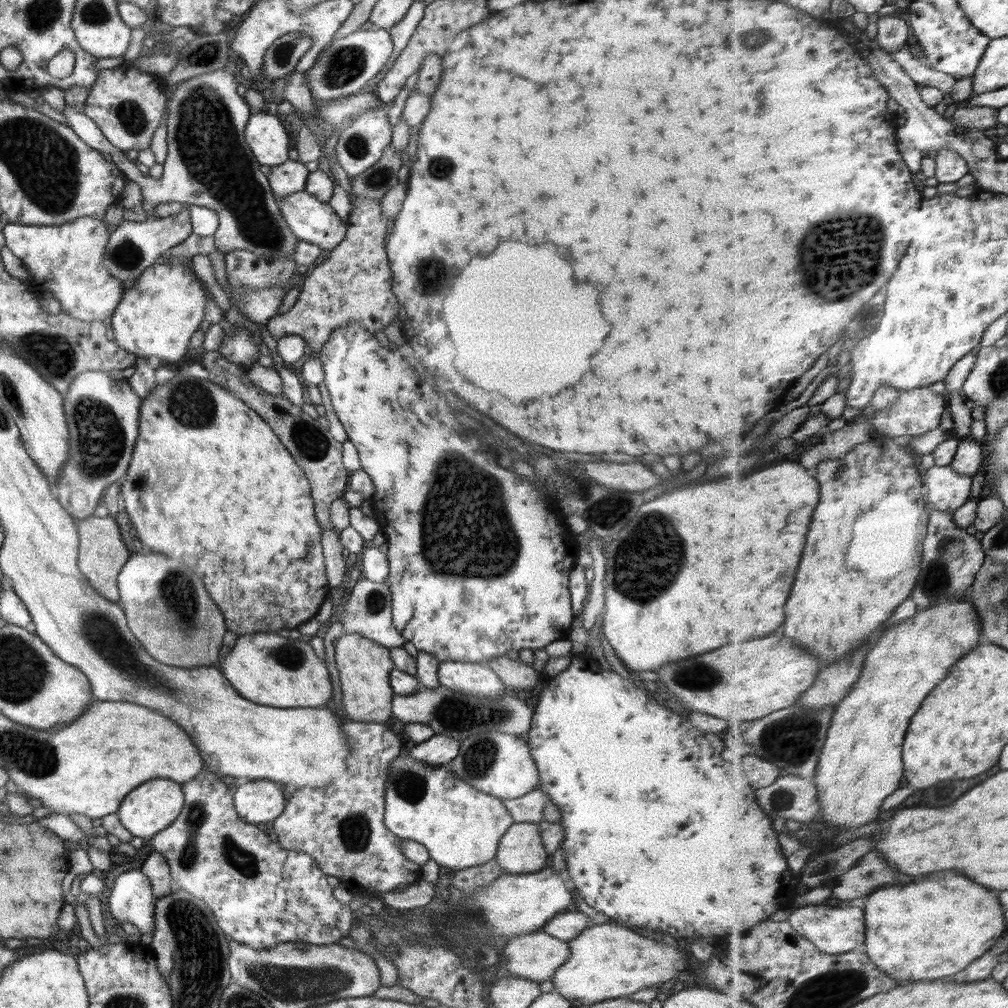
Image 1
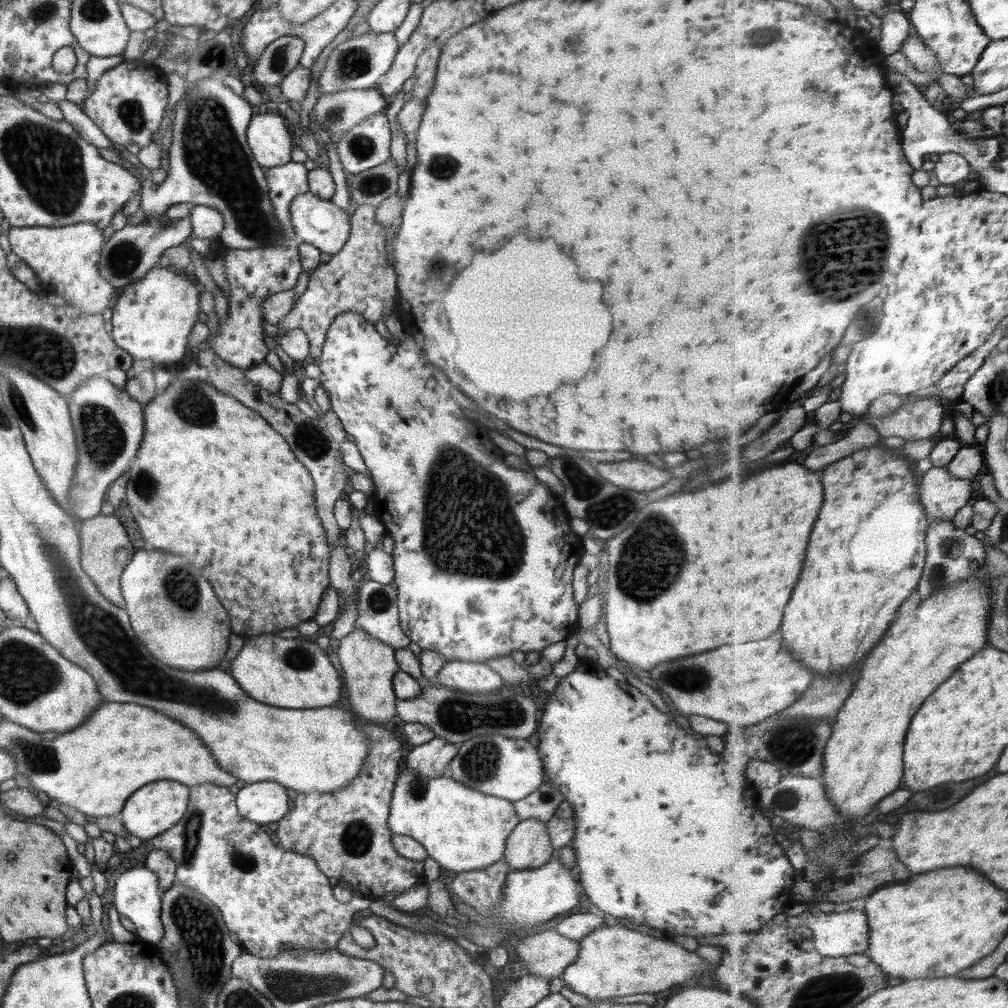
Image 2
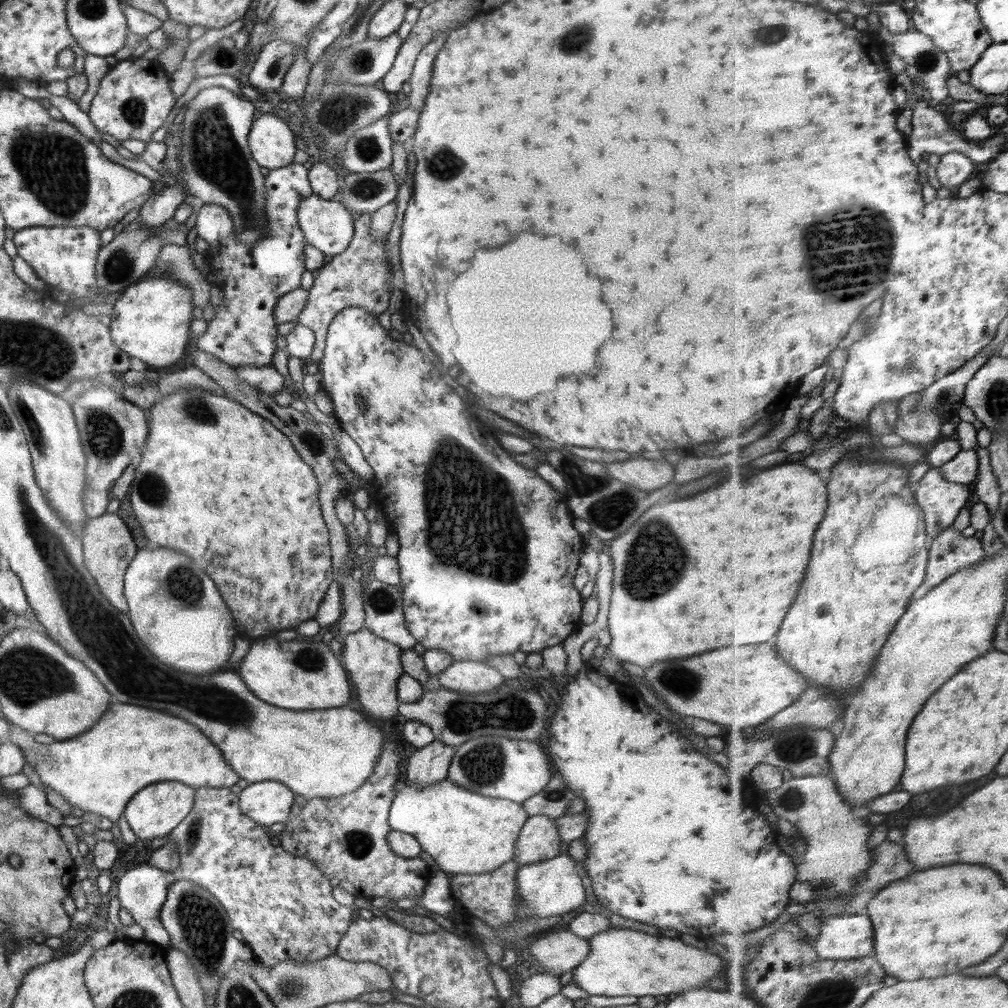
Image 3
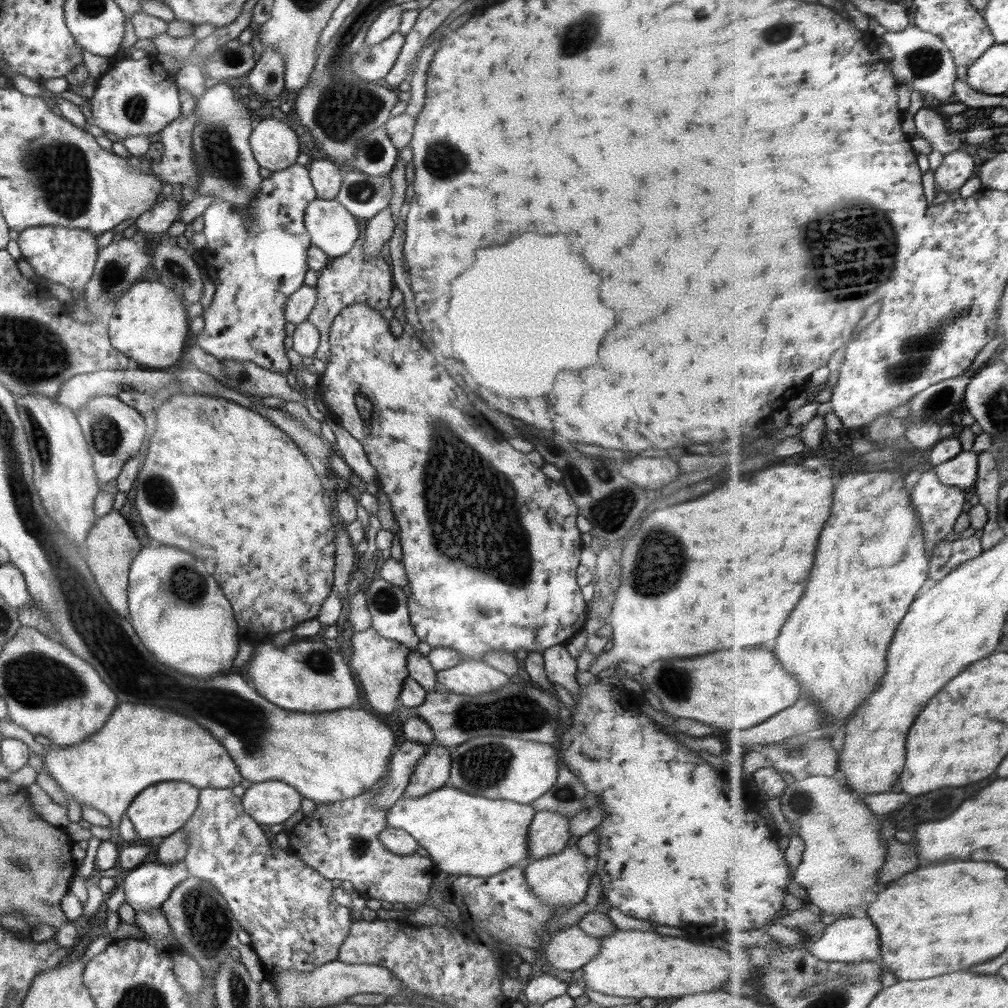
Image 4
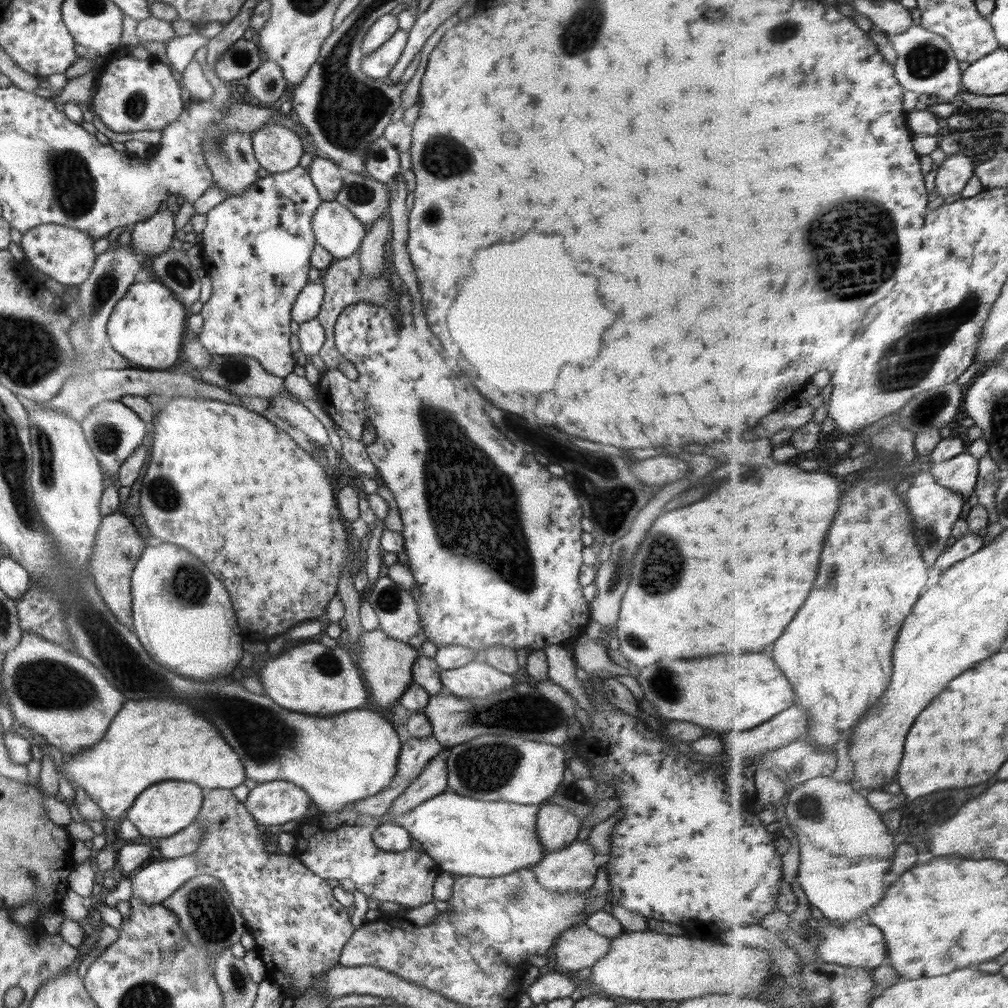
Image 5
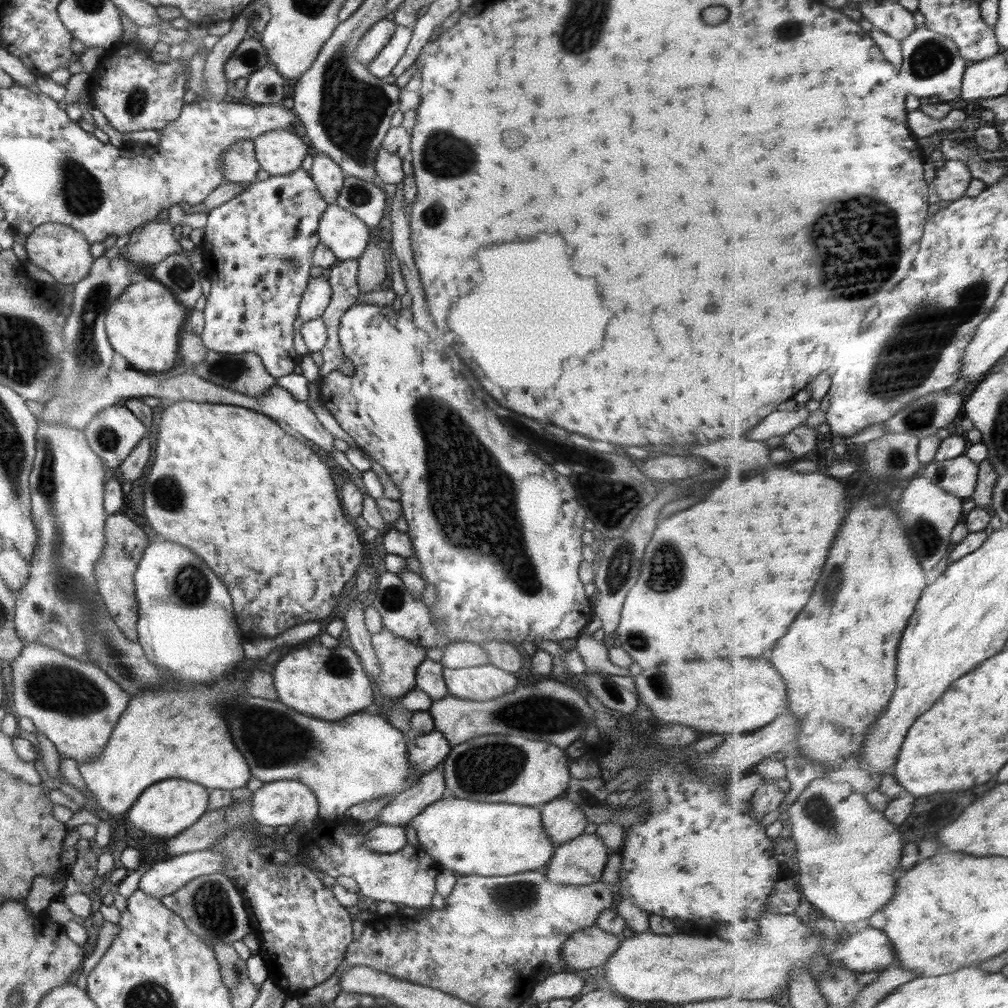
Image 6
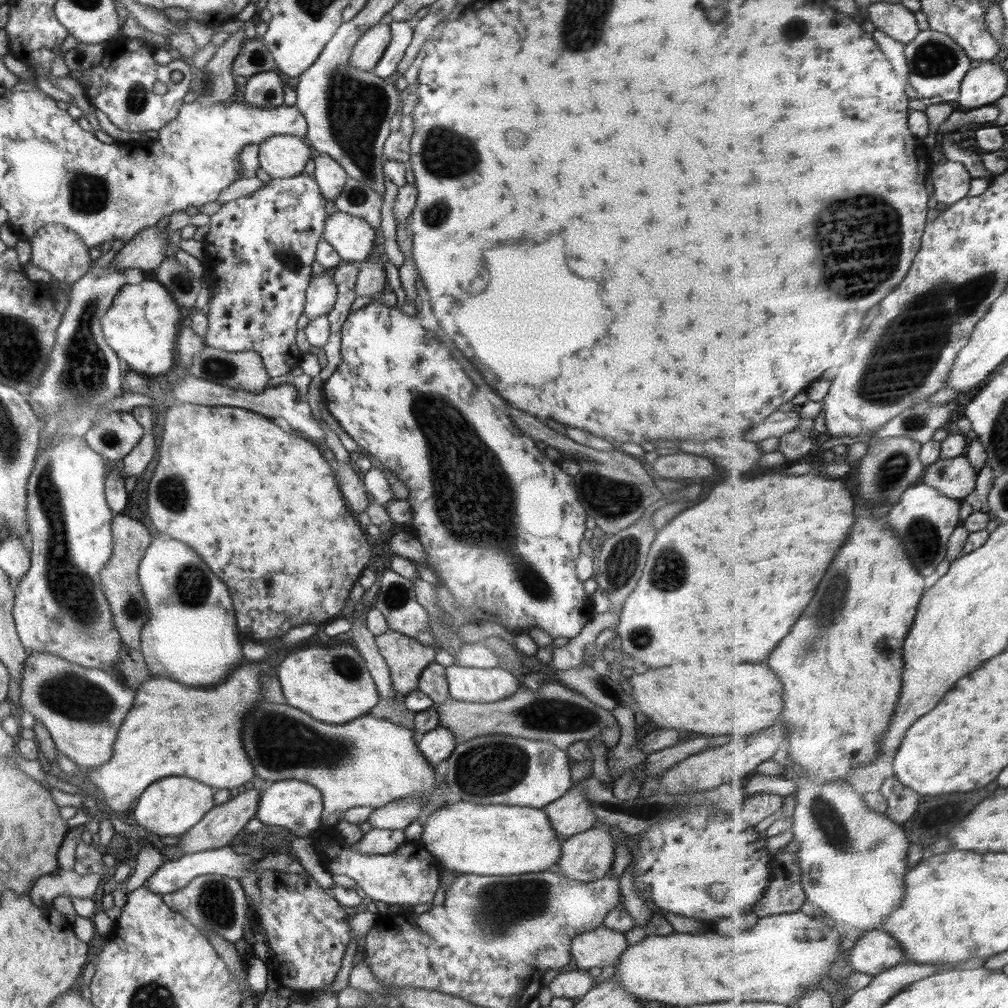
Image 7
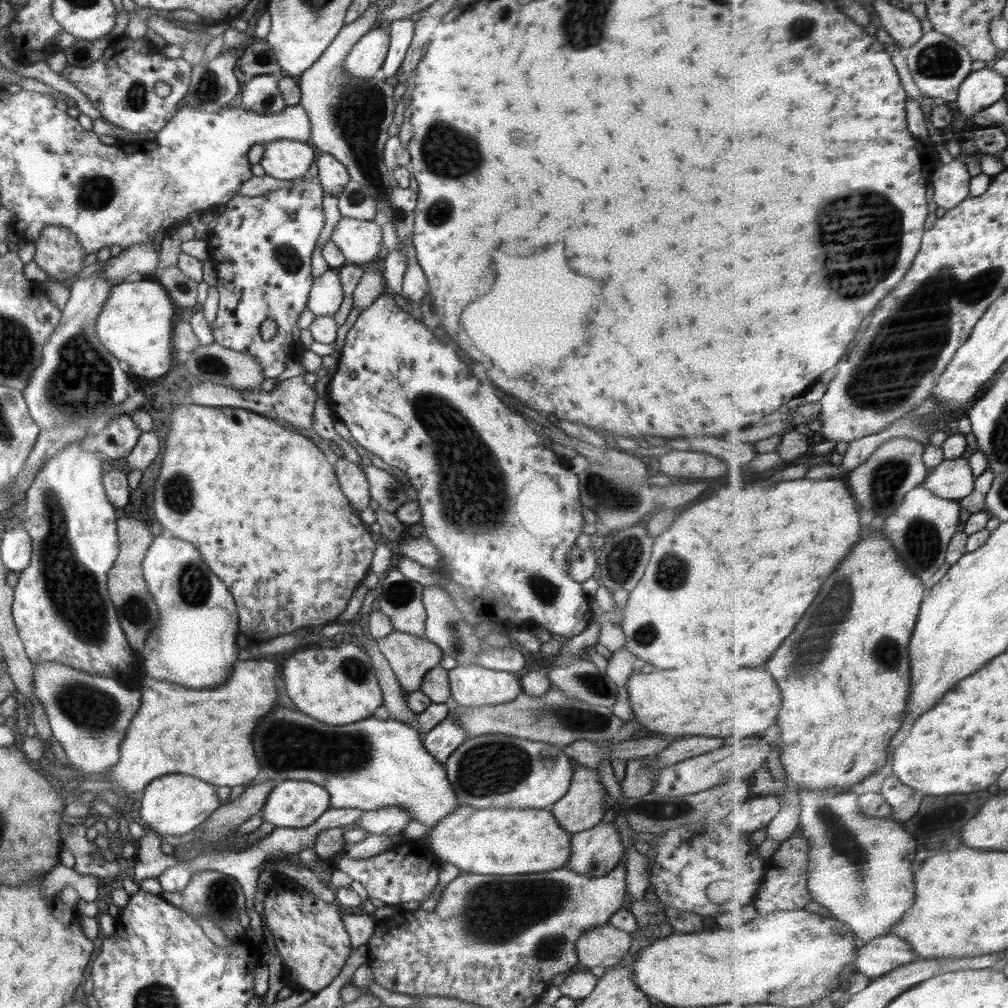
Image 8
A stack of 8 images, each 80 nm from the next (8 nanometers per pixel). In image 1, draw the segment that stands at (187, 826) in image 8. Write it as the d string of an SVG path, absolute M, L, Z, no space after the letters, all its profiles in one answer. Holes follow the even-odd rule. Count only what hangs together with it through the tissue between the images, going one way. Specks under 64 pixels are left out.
M162 778L151 779L137 786L122 799L117 816L122 826L125 826L133 836L150 839L176 820L182 813L184 801L182 787L176 781Z

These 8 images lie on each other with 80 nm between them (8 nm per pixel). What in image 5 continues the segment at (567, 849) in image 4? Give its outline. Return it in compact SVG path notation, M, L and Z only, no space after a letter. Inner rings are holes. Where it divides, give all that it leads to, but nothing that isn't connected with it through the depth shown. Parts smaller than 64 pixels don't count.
M575 839L564 848L546 853L530 867L536 880L553 893L584 892L592 887L597 871L596 854L588 840Z

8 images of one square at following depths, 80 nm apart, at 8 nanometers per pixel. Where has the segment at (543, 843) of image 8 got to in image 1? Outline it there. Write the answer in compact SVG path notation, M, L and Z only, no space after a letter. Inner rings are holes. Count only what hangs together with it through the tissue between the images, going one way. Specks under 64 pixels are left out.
M398 755L390 765L388 771L387 784L385 784L385 806L384 806L384 822L388 827L388 830L400 837L401 839L412 839L413 841L419 842L421 845L426 847L429 852L429 857L435 860L439 866L446 866L452 868L452 870L464 870L466 868L471 868L471 866L482 865L495 858L500 839L504 836L504 833L514 824L514 819L508 810L505 810L503 799L492 796L491 794L486 794L469 784L466 784L464 780L458 778L447 766L430 766L429 764L424 764L419 760L414 760L410 755L402 756Z

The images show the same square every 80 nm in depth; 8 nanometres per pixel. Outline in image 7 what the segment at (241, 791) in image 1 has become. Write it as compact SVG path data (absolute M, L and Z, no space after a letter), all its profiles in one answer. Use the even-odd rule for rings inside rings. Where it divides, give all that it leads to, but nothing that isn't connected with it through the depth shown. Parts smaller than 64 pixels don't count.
M296 779L269 782L262 788L255 817L264 825L284 826L296 837L304 837L322 827L322 795L315 786Z

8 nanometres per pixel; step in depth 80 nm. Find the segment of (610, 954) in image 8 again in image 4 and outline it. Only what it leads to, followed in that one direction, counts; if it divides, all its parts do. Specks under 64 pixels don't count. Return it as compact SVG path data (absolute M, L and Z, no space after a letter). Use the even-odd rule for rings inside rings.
M580 925L560 929L542 942L542 952L558 970L574 972L588 964L601 950L600 939L586 934Z

